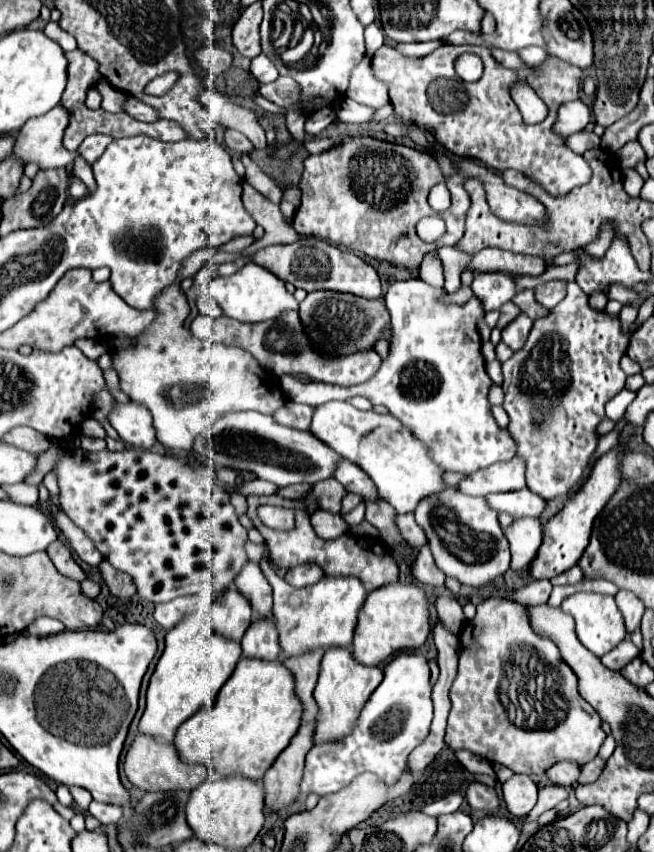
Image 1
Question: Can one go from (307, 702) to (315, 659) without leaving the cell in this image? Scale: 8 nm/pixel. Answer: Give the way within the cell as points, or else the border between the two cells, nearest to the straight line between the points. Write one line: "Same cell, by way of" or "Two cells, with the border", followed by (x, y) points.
Same cell, by way of (307, 701)

